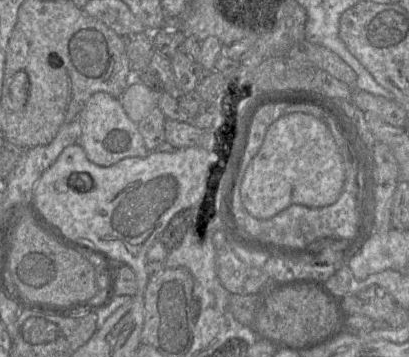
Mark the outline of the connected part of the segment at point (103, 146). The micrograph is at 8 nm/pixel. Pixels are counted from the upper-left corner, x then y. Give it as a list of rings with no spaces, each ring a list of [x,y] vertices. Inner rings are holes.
[[[97,92],[87,101],[77,119],[81,124],[78,144],[84,149],[87,158],[99,166],[109,167],[122,159],[146,157],[149,153],[138,123],[127,116],[119,98],[106,92]]]

